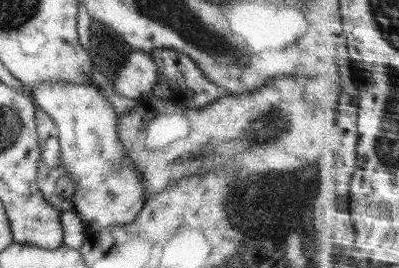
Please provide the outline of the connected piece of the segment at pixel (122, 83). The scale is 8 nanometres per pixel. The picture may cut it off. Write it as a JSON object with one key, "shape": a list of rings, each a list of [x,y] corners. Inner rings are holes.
{"shape":[[[132,50],[110,82],[120,97],[139,99],[151,94],[158,81],[158,73],[156,62],[149,52]]]}

